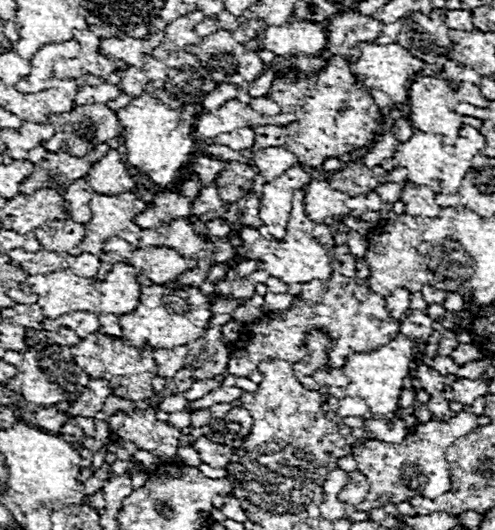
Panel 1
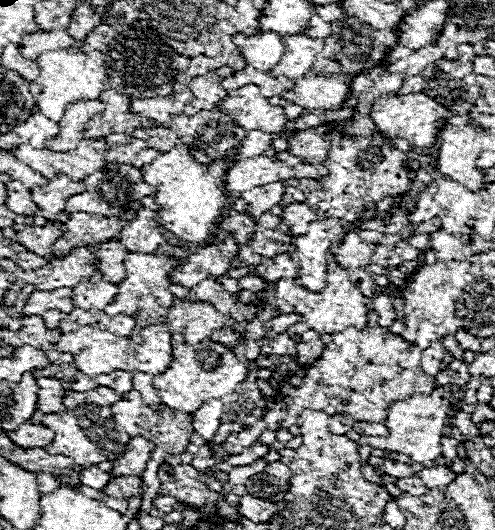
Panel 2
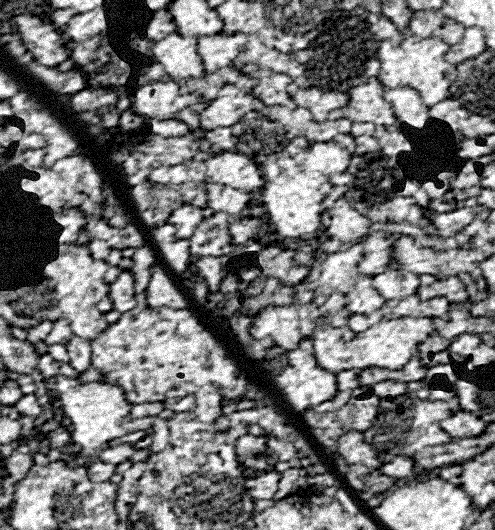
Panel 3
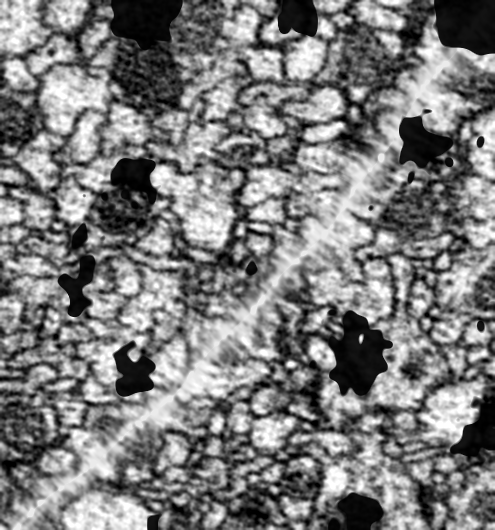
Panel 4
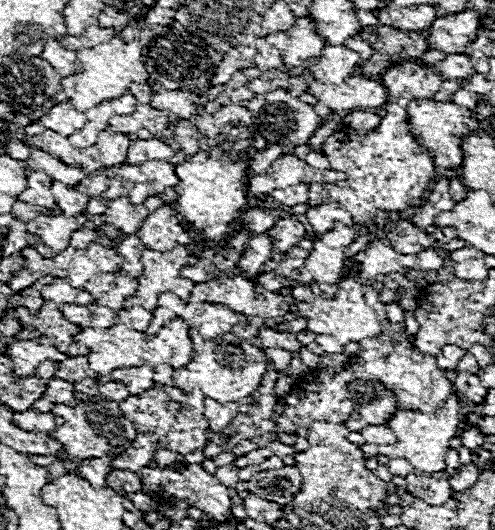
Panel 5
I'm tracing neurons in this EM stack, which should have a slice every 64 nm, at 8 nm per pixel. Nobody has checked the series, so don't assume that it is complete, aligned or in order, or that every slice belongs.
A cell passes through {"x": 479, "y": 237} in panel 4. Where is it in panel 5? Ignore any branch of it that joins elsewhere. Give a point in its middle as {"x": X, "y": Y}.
{"x": 468, "y": 264}

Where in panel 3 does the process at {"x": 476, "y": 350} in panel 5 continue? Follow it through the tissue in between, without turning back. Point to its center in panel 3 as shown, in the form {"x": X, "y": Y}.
{"x": 36, "y": 334}

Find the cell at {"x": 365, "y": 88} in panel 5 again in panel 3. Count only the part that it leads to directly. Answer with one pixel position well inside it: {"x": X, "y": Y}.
{"x": 160, "y": 100}

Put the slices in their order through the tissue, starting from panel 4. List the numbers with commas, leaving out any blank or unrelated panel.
4, 3, 2, 1, 5

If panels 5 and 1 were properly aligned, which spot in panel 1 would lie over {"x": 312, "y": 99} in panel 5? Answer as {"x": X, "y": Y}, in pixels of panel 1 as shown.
{"x": 257, "y": 41}

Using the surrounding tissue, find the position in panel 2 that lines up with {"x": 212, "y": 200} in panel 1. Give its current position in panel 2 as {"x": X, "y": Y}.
{"x": 245, "y": 253}

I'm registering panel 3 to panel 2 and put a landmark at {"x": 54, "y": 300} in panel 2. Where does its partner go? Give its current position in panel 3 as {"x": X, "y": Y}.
{"x": 437, "y": 286}

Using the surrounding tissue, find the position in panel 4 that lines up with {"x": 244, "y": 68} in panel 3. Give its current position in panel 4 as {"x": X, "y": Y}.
{"x": 245, "y": 79}

